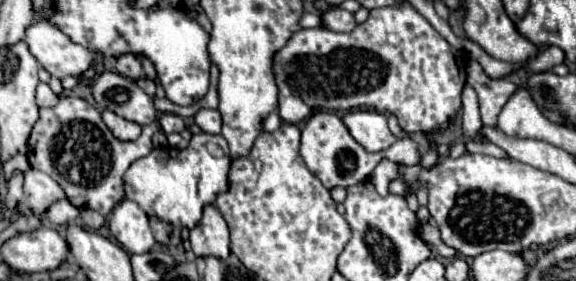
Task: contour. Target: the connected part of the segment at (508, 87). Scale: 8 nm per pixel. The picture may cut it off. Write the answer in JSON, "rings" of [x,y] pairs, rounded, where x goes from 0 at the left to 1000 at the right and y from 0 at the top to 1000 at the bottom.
{"rings":[[[814,214],[811,228],[811,299],[821,306],[832,342],[839,448],[859,448],[877,356],[884,356],[898,306],[887,285],[849,278],[825,214]]]}

